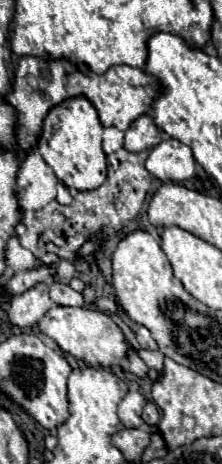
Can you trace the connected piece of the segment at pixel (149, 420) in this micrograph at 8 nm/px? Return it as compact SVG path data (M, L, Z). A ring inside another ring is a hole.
M152 400L146 404L144 414L142 414L142 420L144 420L150 428L154 428L154 426L158 424L158 420L160 420L160 412L158 412L158 408L156 408L156 404L154 404Z

